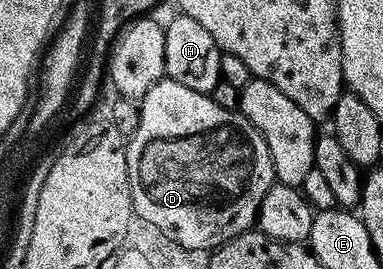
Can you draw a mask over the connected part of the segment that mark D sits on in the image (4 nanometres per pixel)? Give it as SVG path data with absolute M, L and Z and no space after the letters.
M161 79L157 85L150 87L150 91L146 91L146 95L138 106L140 111L138 127L126 141L128 146L126 163L128 164L133 214L155 225L159 230L172 234L178 244L188 249L211 251L217 249L219 245L225 245L230 239L249 232L257 224L260 204L266 191L276 181L270 151L266 147L266 139L262 139L262 135L253 127L250 119L237 110L218 107L218 103L214 103L214 99L209 94L190 91L190 87L182 87L182 83L171 79Z

